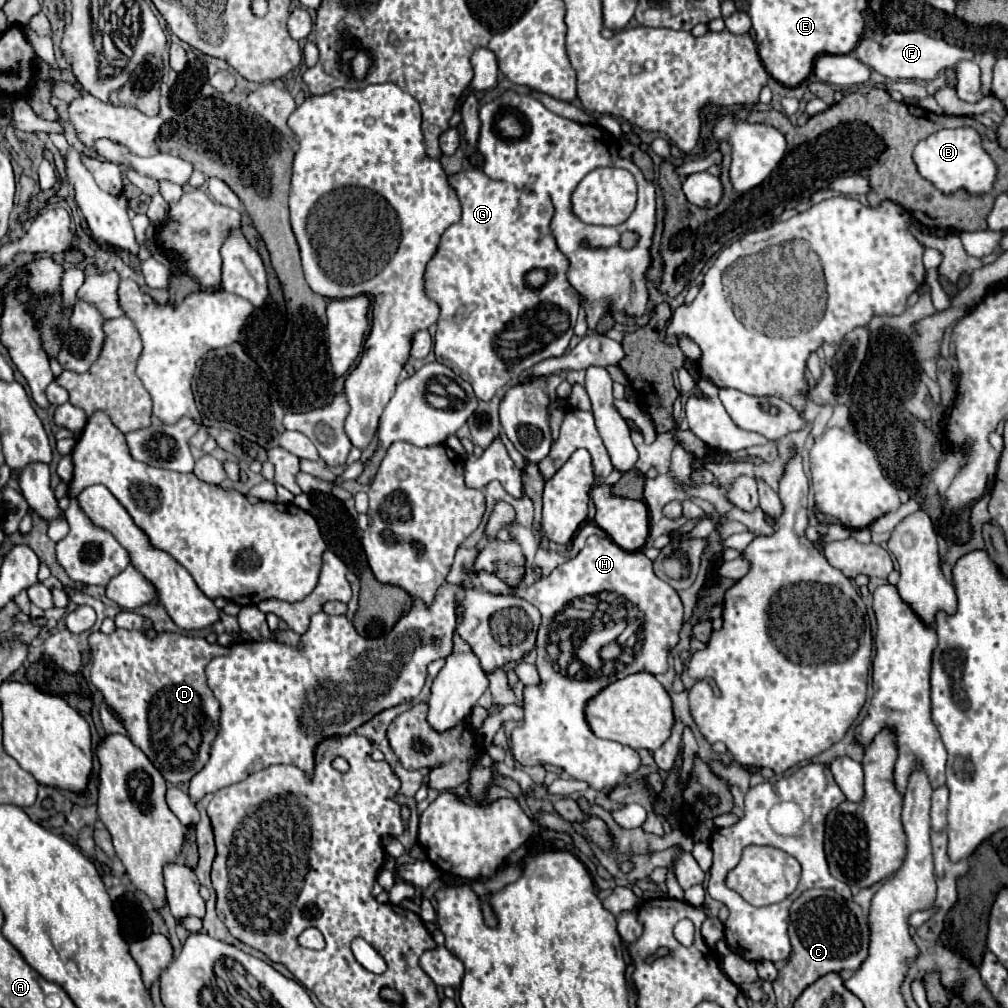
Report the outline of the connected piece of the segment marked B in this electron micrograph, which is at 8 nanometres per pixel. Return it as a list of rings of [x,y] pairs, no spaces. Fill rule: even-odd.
[[[970,127],[942,129],[938,133],[932,133],[928,139],[916,145],[914,161],[916,161],[920,175],[932,181],[934,187],[946,195],[956,189],[966,189],[970,195],[986,193],[992,189],[992,181],[996,177],[994,161],[982,149],[980,135]]]

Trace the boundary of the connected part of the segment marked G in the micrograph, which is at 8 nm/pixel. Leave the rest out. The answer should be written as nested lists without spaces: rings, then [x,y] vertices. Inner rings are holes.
[[[480,169],[460,171],[448,177],[462,205],[462,219],[450,225],[440,237],[440,245],[426,265],[424,291],[440,307],[440,317],[434,335],[436,361],[450,367],[458,377],[468,381],[478,401],[490,401],[532,365],[560,357],[566,353],[580,311],[580,295],[568,281],[568,259],[556,247],[550,231],[554,207],[546,191],[518,189],[512,183],[496,181]],[[544,269],[548,279],[542,287],[532,287],[526,281],[528,271]]]

